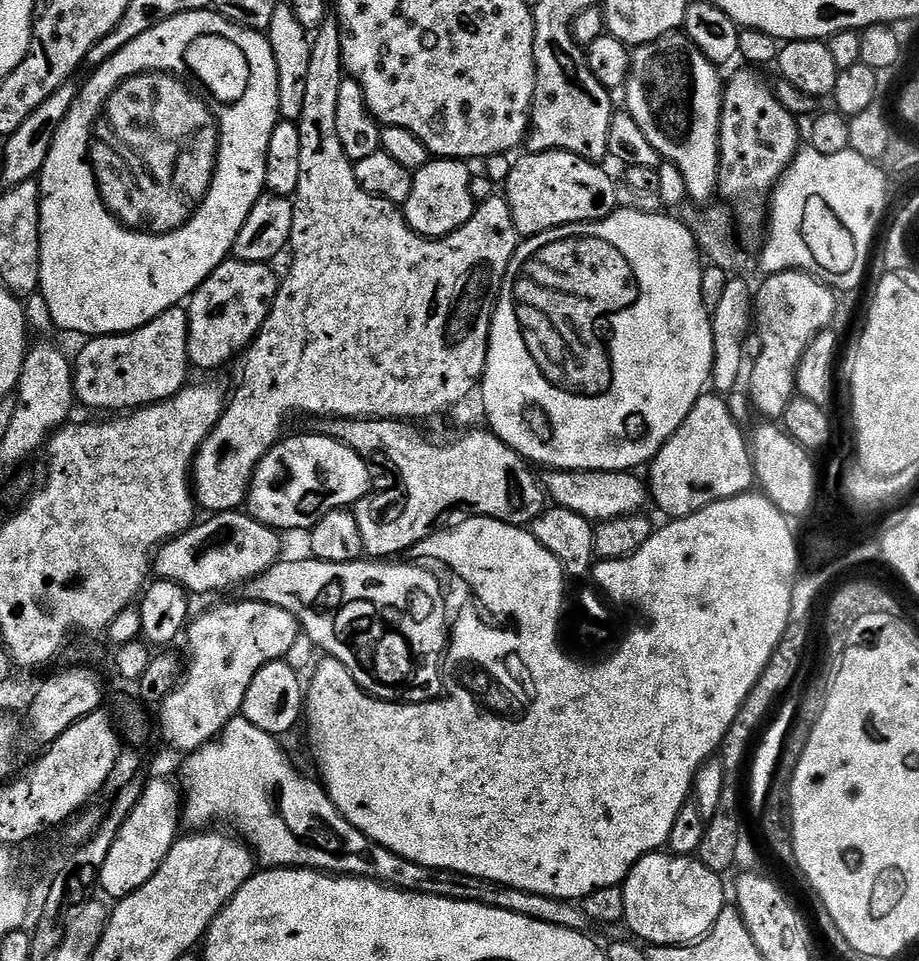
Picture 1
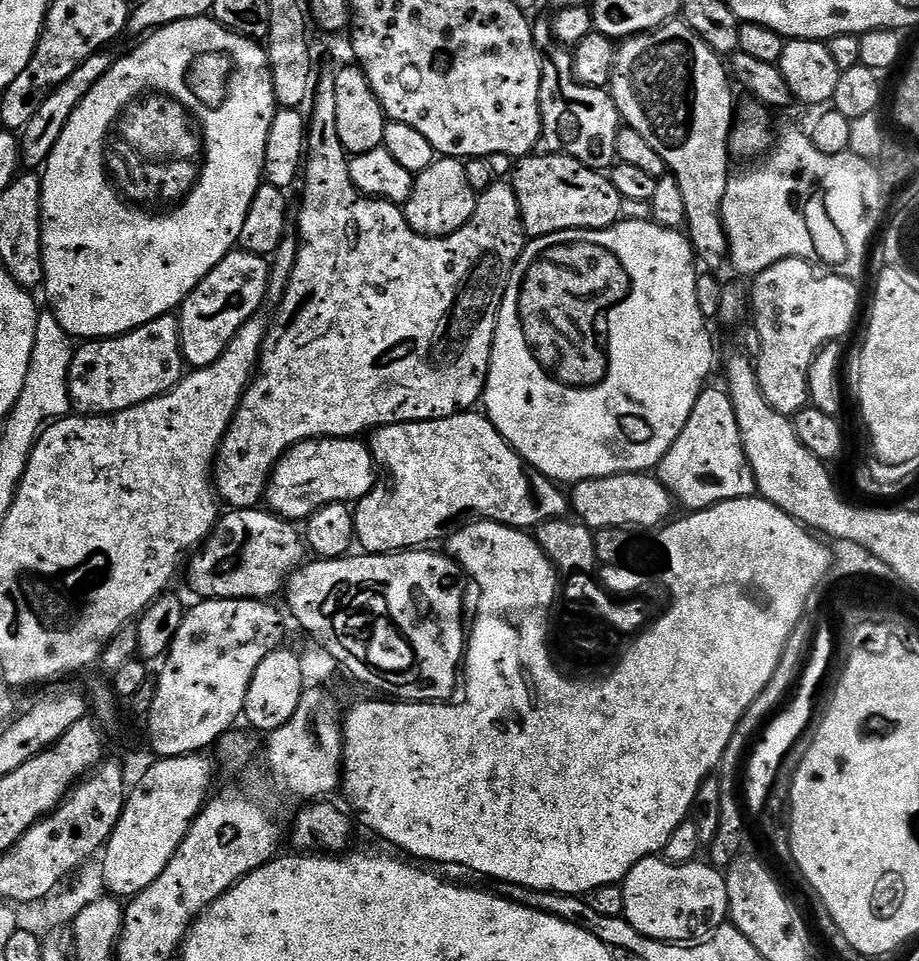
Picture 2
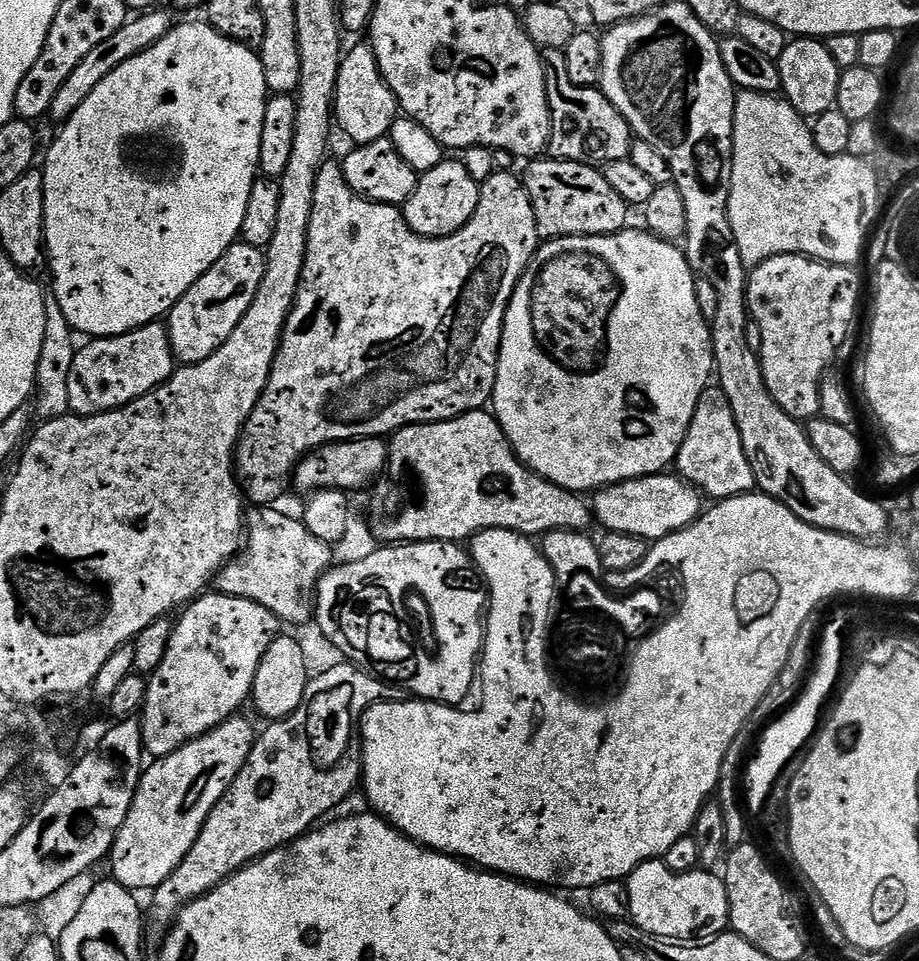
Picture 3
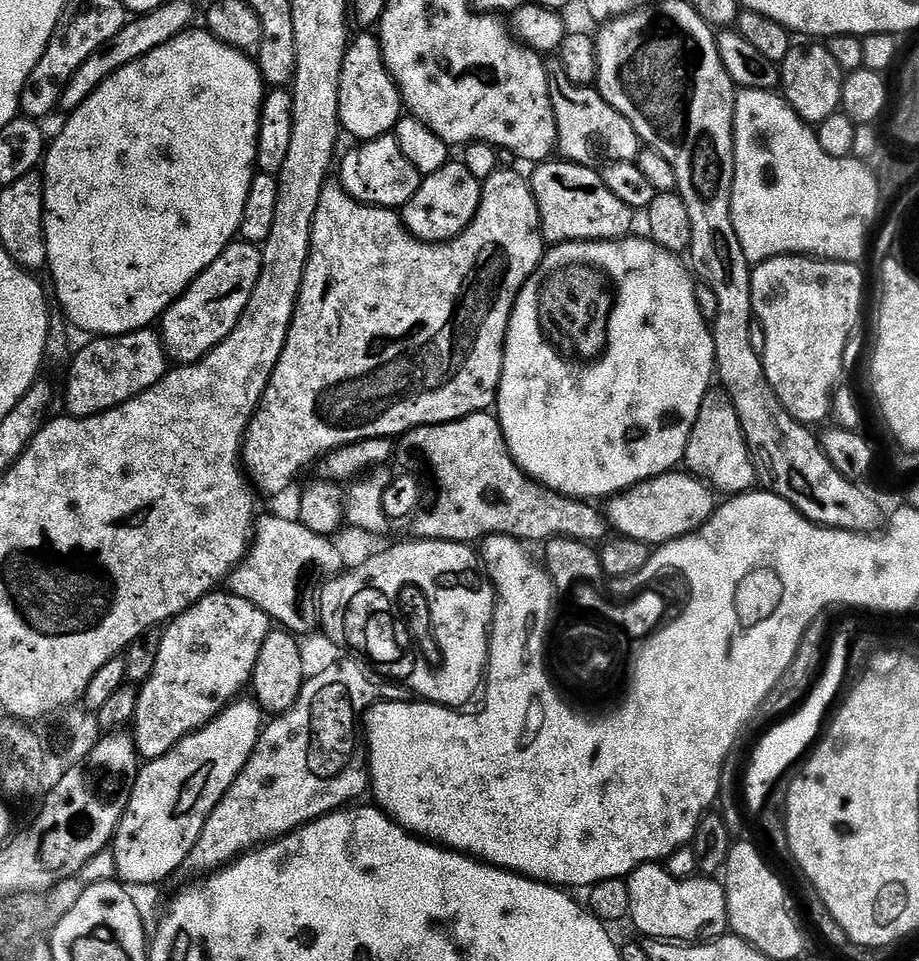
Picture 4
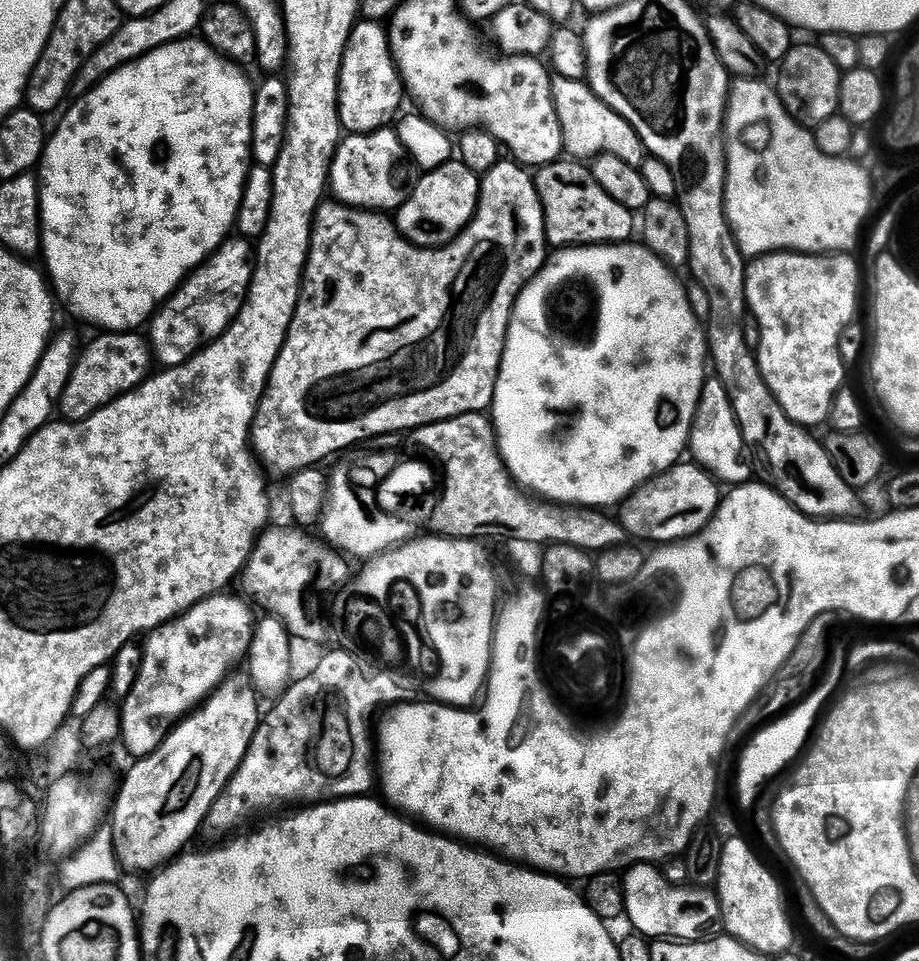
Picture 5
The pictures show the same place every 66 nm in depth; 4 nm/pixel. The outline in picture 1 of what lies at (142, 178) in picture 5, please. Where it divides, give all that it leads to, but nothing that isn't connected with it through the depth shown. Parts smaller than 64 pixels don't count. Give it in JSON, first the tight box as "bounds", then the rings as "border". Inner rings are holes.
{"bounds":[38,10,281,338],"border":[[[215,10],[178,14],[174,18],[170,18],[166,22],[154,26],[154,30],[146,30],[146,34],[142,34],[142,38],[134,38],[134,42],[130,42],[130,46],[122,46],[122,50],[118,50],[118,54],[114,54],[114,58],[95,65],[93,72],[96,73],[88,81],[83,81],[80,84],[80,92],[76,96],[74,106],[70,106],[70,114],[66,114],[66,118],[62,122],[58,134],[54,134],[54,142],[50,146],[50,154],[46,154],[46,162],[42,166],[38,177],[40,182],[40,287],[38,292],[46,302],[48,313],[52,315],[52,324],[55,327],[60,327],[64,332],[81,332],[84,338],[115,336],[121,332],[132,332],[135,328],[146,326],[146,322],[158,318],[158,314],[183,305],[191,297],[192,293],[196,291],[196,287],[220,264],[229,259],[234,242],[238,238],[238,230],[242,230],[242,226],[246,222],[246,218],[250,214],[254,202],[258,202],[258,198],[265,195],[266,150],[270,150],[270,134],[274,134],[276,125],[281,119],[280,99],[278,98],[278,70],[274,62],[274,50],[270,46],[267,35],[264,32],[255,32],[253,28],[241,28],[239,24],[230,22],[225,16],[220,15]],[[185,65],[196,69],[196,72],[204,76],[210,93],[214,94],[214,99],[218,102],[218,120],[223,127],[223,151],[221,152],[217,190],[213,195],[206,197],[204,209],[201,209],[200,213],[196,214],[196,220],[193,220],[188,228],[182,229],[179,232],[172,232],[157,239],[153,239],[150,236],[128,235],[124,232],[123,224],[119,223],[111,211],[106,206],[102,206],[100,200],[97,200],[93,195],[94,189],[91,186],[91,176],[88,171],[88,165],[85,164],[85,148],[87,147],[88,133],[92,125],[101,119],[103,106],[106,105],[110,96],[117,92],[117,85],[120,84],[122,78],[127,78],[133,72],[141,72],[141,68],[173,67],[181,69]]]}

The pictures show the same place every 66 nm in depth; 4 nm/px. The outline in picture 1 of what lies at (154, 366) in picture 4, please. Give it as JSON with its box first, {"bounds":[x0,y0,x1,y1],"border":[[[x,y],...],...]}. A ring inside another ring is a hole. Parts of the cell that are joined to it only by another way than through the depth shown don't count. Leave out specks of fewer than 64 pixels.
{"bounds":[74,306,189,414],"border":[[[177,306],[158,314],[146,326],[132,332],[121,332],[115,336],[93,336],[74,360],[75,399],[88,408],[97,408],[104,414],[120,414],[125,410],[146,408],[178,394],[189,383],[188,362],[188,309]]]}

